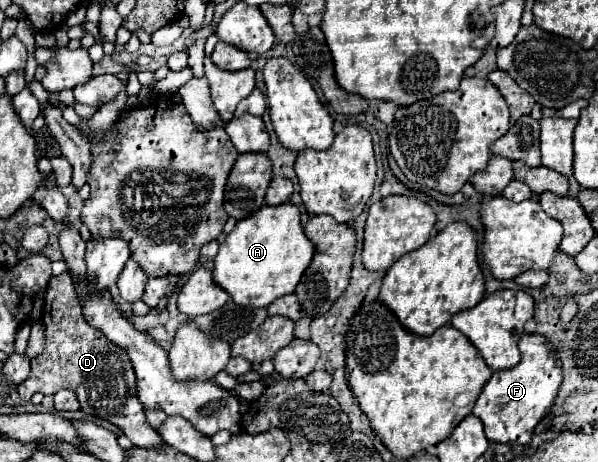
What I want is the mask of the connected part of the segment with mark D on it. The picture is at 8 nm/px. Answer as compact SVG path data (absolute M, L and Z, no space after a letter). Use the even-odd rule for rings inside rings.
M69 272L51 276L45 294L41 324L45 328L45 350L31 360L31 374L19 384L19 396L23 400L31 400L35 392L55 394L61 388L73 390L73 386L77 386L75 394L85 414L99 416L119 426L125 436L131 438L133 446L163 446L159 434L147 424L143 406L135 396L135 372L131 368L131 362L127 360L127 354L111 344L99 330L87 326Z

